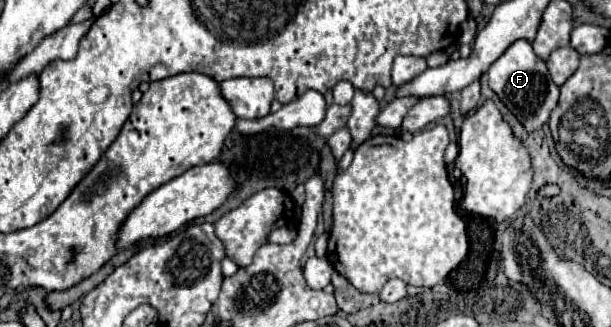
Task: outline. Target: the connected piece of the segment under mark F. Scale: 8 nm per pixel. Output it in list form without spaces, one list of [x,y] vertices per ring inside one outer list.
[[[515,41],[489,69],[489,87],[497,93],[497,97],[507,105],[507,109],[521,121],[521,125],[533,133],[541,129],[559,99],[559,87],[549,79],[547,65],[533,53],[529,41]]]

